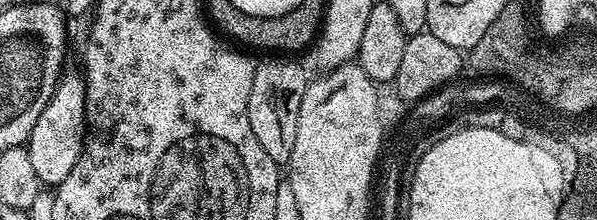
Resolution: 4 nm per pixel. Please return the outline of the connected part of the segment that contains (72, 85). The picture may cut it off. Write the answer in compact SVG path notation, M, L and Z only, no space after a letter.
M63 72L40 119L36 119L32 127L30 140L24 146L43 186L57 187L61 181L68 179L68 171L72 171L72 167L76 167L76 159L80 159L86 131L86 83L83 74Z

